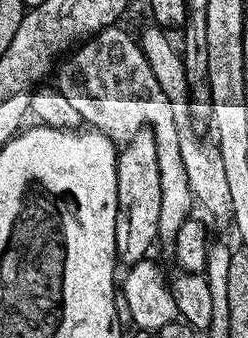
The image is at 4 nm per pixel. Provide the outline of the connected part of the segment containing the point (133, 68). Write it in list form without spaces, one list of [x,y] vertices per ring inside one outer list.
[[[120,25],[103,27],[96,35],[83,40],[55,68],[54,86],[62,93],[62,97],[66,97],[66,101],[70,101],[70,105],[74,105],[74,109],[78,109],[81,120],[89,128],[100,131],[117,145],[127,143],[128,139],[134,137],[134,133],[138,133],[143,127],[152,132],[158,149],[158,173],[162,181],[162,205],[158,208],[159,238],[172,241],[175,240],[178,229],[182,229],[184,222],[193,214],[192,207],[194,208],[192,190],[186,177],[186,165],[182,165],[180,138],[174,125],[174,111],[166,93],[162,93],[162,85],[158,85],[158,77],[154,77],[154,69],[150,69],[139,42],[134,35],[123,31],[122,28]]]

